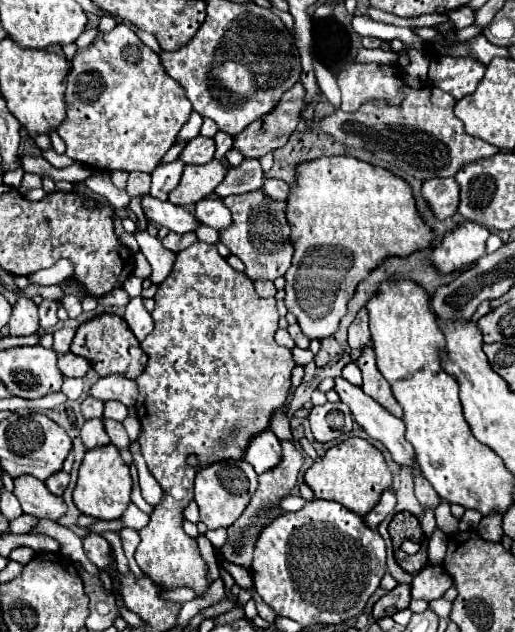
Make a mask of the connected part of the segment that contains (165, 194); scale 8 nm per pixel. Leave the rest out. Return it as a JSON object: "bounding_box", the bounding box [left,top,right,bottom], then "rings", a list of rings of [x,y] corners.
{"bounding_box":[151,159,183,201],"rings":[[[177,159],[177,161],[173,161],[173,163],[167,163],[167,165],[159,165],[153,173],[151,173],[151,177],[153,177],[153,181],[151,181],[151,195],[153,197],[157,197],[157,199],[161,199],[161,201],[167,201],[169,199],[169,193],[177,187],[177,183],[179,183],[179,179],[181,179],[181,171],[183,171],[183,163]]]}

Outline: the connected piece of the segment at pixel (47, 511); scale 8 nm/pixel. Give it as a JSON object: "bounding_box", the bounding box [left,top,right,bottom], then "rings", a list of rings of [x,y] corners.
{"bounding_box":[13,475,65,521],"rings":[[[19,475],[13,479],[13,495],[19,499],[23,513],[33,517],[47,517],[57,521],[65,511],[65,503],[61,497],[51,495],[43,481],[33,475]]]}

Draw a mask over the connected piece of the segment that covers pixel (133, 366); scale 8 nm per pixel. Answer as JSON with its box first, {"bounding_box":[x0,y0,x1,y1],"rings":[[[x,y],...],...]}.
{"bounding_box":[71,313,147,379],"rings":[[[101,313],[95,315],[89,321],[83,321],[75,333],[75,339],[71,343],[71,353],[85,357],[89,365],[99,373],[99,377],[107,375],[123,375],[127,379],[137,379],[143,373],[143,367],[147,363],[147,355],[139,347],[137,337],[133,331],[129,331],[129,325],[123,317]]]}

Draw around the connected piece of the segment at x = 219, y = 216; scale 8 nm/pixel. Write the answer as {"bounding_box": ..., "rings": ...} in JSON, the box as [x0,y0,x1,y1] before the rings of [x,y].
{"bounding_box":[195,199,231,229],"rings":[[[203,199],[195,205],[195,217],[199,223],[209,225],[213,229],[225,229],[231,223],[231,213],[223,205],[221,199]]]}

